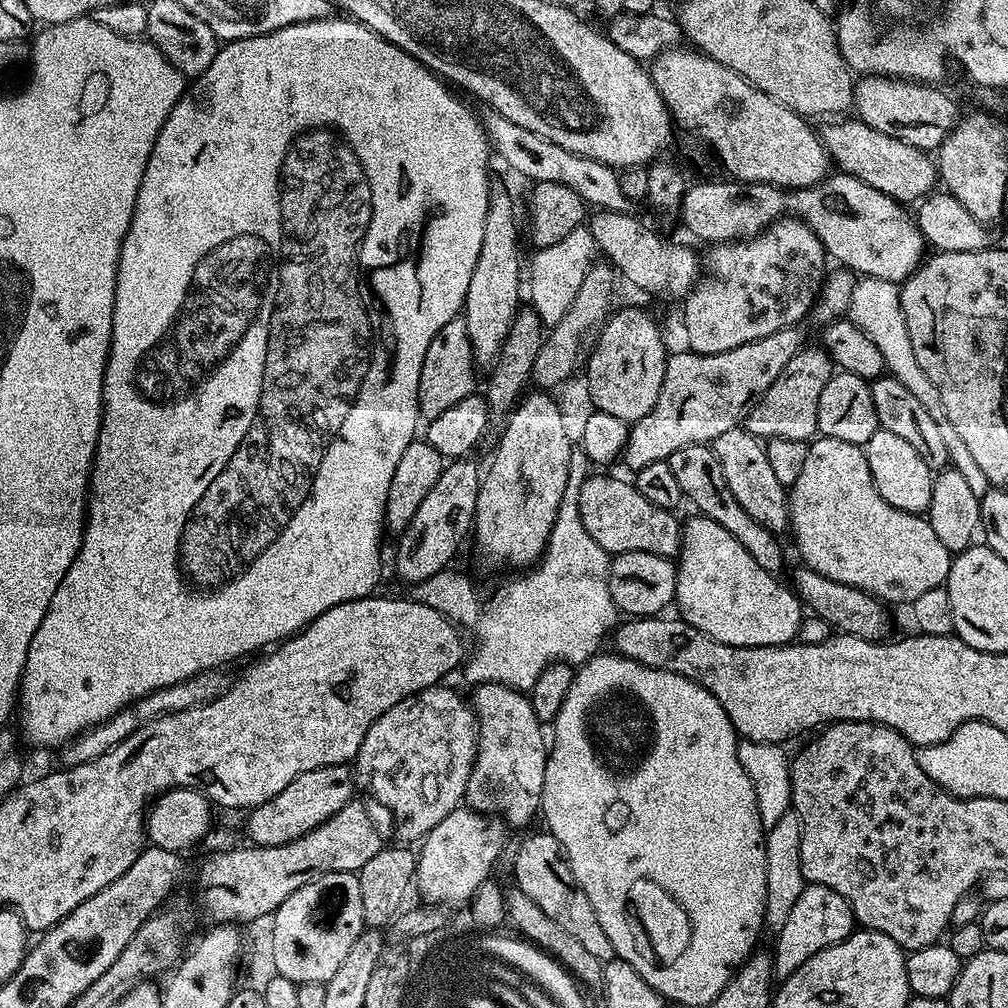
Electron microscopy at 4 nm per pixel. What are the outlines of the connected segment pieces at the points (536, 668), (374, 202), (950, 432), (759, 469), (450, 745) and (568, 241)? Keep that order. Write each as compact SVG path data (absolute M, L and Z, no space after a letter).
M573 450L570 454L566 490L562 490L558 518L554 518L554 526L550 530L550 538L544 552L523 574L513 575L516 576L513 580L498 585L485 604L483 598L476 593L475 586L462 573L452 572L453 570L434 574L411 589L411 599L417 604L425 604L430 606L430 610L438 610L438 614L442 614L469 637L472 635L476 639L476 649L473 652L471 649L462 665L465 685L505 684L507 688L514 688L518 692L531 693L537 678L549 664L584 664L591 656L601 651L600 643L603 642L604 635L608 631L609 635L617 627L618 609L614 598L610 598L608 589L610 553L602 550L602 546L598 546L598 542L590 538L578 514L578 494L582 490L582 482L586 482L589 475L590 461L587 454L583 450Z
M343 19L311 20L291 24L261 36L227 41L214 62L210 62L208 69L195 77L193 84L196 85L193 88L191 85L190 94L181 96L174 110L170 110L154 142L154 150L150 150L150 162L146 162L142 186L138 186L138 202L134 206L134 214L122 242L118 262L112 341L104 371L104 416L100 420L96 456L92 460L84 541L70 570L66 570L66 578L62 578L58 590L54 590L54 598L50 598L50 606L46 610L46 618L42 618L42 626L38 626L38 630L34 630L34 638L30 638L26 666L20 679L19 731L22 736L24 731L25 741L28 739L40 748L59 749L88 728L106 722L114 714L118 714L129 704L135 704L154 690L174 686L174 682L182 682L211 668L224 668L231 660L236 660L247 652L259 653L269 646L279 645L289 636L299 633L313 620L317 620L326 610L342 602L371 596L377 591L376 583L380 580L380 535L385 535L386 532L384 507L390 494L390 478L394 478L394 470L398 467L398 458L402 458L402 450L406 450L406 446L417 439L416 423L421 423L422 420L418 406L418 374L422 370L422 358L426 358L426 346L430 346L434 334L438 334L438 330L442 330L442 326L446 326L446 322L453 320L463 309L466 290L470 290L470 277L474 275L474 266L478 263L478 250L482 250L482 229L486 226L490 195L490 145L479 115L475 111L472 113L437 73L431 72L425 64L418 63L405 48L391 44L359 20Z
M860 276L854 286L854 294L850 294L850 306L846 316L854 322L854 326L858 326L858 330L862 330L862 334L866 334L866 338L870 338L870 342L874 342L874 346L878 346L885 369L891 376L902 382L902 386L906 386L906 390L910 390L910 394L914 394L914 398L918 398L918 402L926 406L926 411L929 412L930 418L934 418L938 431L946 442L949 465L956 468L962 474L962 478L966 478L966 483L974 495L985 496L990 487L986 474L970 455L970 450L962 443L962 438L958 438L954 426L950 426L950 418L946 418L946 410L942 406L938 389L934 386L934 382L930 382L930 378L926 378L922 366L918 366L918 358L914 358L914 346L910 346L910 330L906 330L906 318L902 314L900 285L886 282L886 278Z
M741 426L726 430L726 434L718 434L710 447L722 462L722 474L726 477L726 486L730 486L730 494L738 498L742 510L754 518L754 522L762 522L766 530L777 534L789 531L789 493L786 485L778 482L774 469L770 466L768 449L762 443L761 437L752 435L747 427Z
M437 686L407 696L398 702L398 706L390 706L390 710L386 710L386 714L382 714L382 718L378 718L370 730L366 730L366 738L356 755L355 767L372 772L376 800L392 811L396 819L396 832L404 839L401 841L419 841L427 836L430 830L434 830L434 826L438 826L438 822L442 822L442 818L446 818L446 814L461 807L464 800L464 791L476 761L478 725L471 703L459 695L461 693L457 689Z
M581 226L570 230L562 242L554 242L554 246L546 246L539 249L532 260L532 265L526 268L526 296L532 299L530 308L536 312L538 318L544 326L557 324L570 310L570 302L574 302L574 297L578 295L578 289L582 286L582 278L586 278L586 270L597 255L598 249L592 229L588 226Z

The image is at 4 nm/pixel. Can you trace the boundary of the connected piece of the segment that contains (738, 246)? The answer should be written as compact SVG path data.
M781 218L775 220L769 228L757 236L750 236L747 240L729 240L726 244L713 244L707 249L708 257L705 255L702 260L703 275L696 281L696 285L687 296L683 297L684 304L684 336L688 339L687 347L694 352L700 352L703 356L710 354L722 354L726 350L734 350L738 346L746 346L746 342L754 342L758 338L766 338L766 334L774 334L783 328L791 328L801 323L800 319L807 317L811 313L813 304L820 293L820 287L825 279L828 266L827 252L821 244L817 235L802 221L795 218Z

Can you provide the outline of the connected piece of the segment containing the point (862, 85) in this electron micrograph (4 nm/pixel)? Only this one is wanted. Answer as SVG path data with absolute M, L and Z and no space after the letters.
M866 76L855 81L854 112L865 124L874 126L874 130L882 130L882 134L890 134L890 138L898 138L915 148L936 150L958 121L955 102L938 89L923 82L898 80L895 76Z

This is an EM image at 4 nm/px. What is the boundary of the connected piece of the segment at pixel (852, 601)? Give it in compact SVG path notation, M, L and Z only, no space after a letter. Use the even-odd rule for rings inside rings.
M801 565L792 572L790 587L807 607L809 611L824 621L831 627L842 633L861 637L864 640L879 641L885 639L890 630L890 618L886 612L887 607L876 597L864 592L861 588L846 586L845 583L834 582L825 575L818 574L808 565Z

